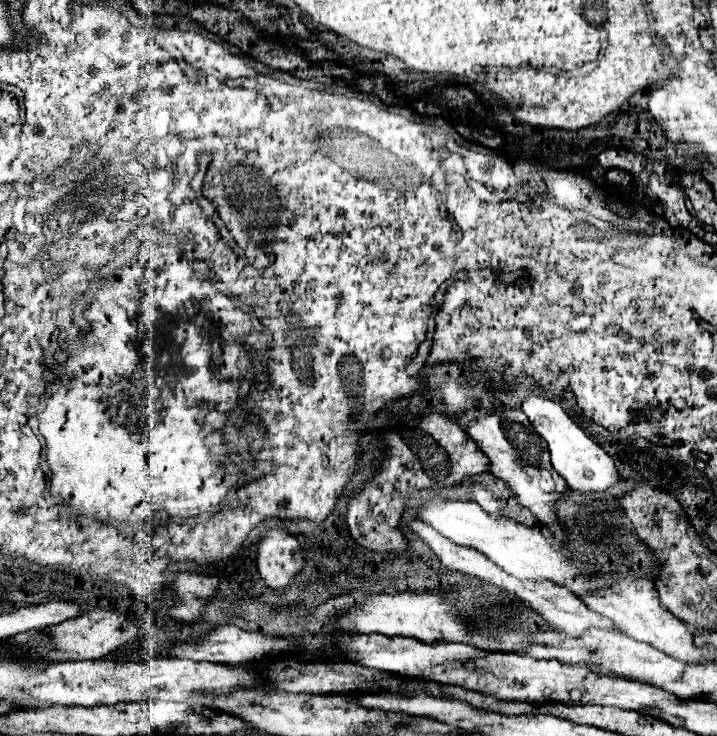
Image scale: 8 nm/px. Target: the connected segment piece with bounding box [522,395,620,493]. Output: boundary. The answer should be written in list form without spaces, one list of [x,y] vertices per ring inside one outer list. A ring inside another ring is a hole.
[[[530,395],[522,403],[522,411],[528,415],[530,423],[536,427],[540,437],[546,439],[552,453],[552,465],[566,479],[570,489],[578,493],[604,493],[620,481],[614,459],[566,415],[560,403],[544,399],[540,395]]]

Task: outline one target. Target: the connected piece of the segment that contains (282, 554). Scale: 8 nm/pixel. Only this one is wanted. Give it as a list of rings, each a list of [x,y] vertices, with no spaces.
[[[270,529],[258,543],[258,573],[270,589],[284,591],[304,567],[300,543],[280,529]]]

